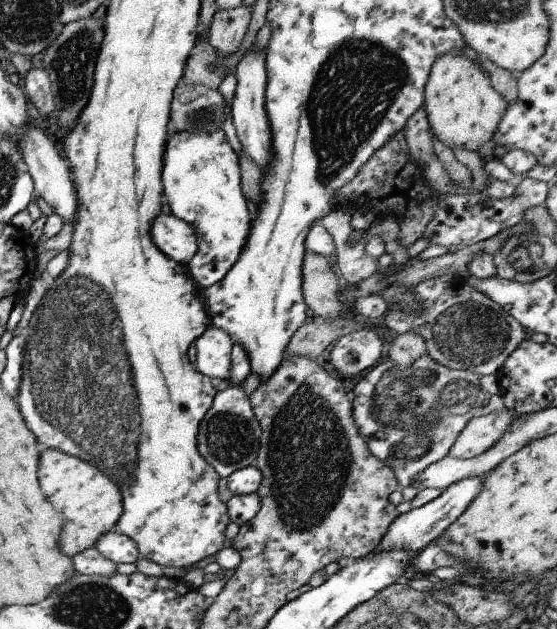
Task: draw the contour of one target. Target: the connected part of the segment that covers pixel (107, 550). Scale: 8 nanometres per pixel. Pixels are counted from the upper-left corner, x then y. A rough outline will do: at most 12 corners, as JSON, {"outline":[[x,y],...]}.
{"outline":[[110,529],[93,545],[106,559],[133,563],[136,544]]}

